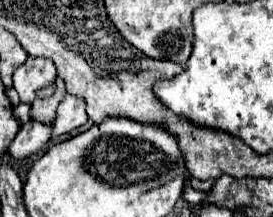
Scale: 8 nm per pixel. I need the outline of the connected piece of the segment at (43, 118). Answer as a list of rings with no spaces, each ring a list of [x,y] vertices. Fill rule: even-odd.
[[[57,78],[55,86],[57,86],[57,92],[55,92],[51,98],[45,98],[45,100],[35,98],[35,100],[33,100],[31,112],[29,112],[31,120],[43,122],[43,124],[51,124],[51,120],[55,118],[55,110],[57,110],[57,106],[59,106],[59,102],[61,102],[61,100],[65,98],[65,94],[67,94],[65,84],[63,84],[61,78]]]

